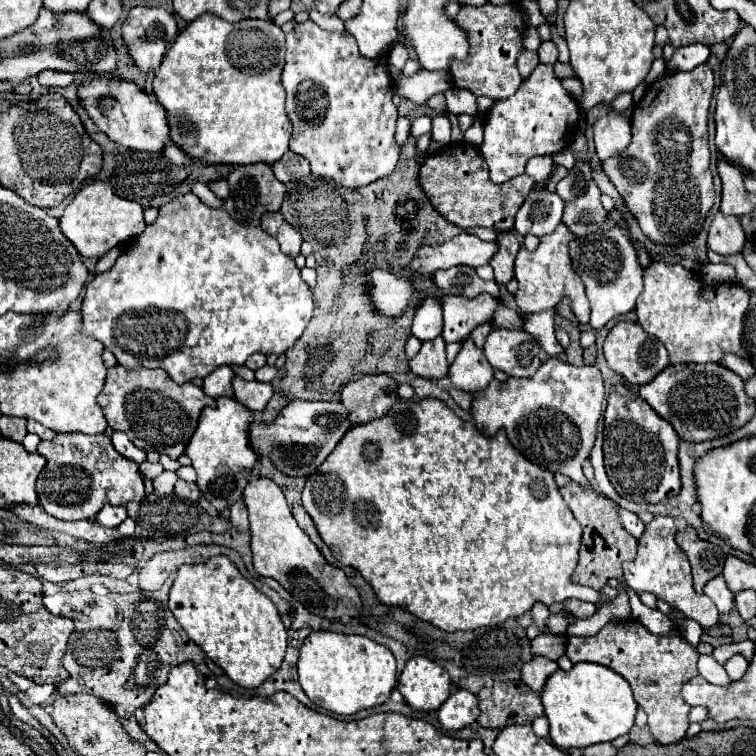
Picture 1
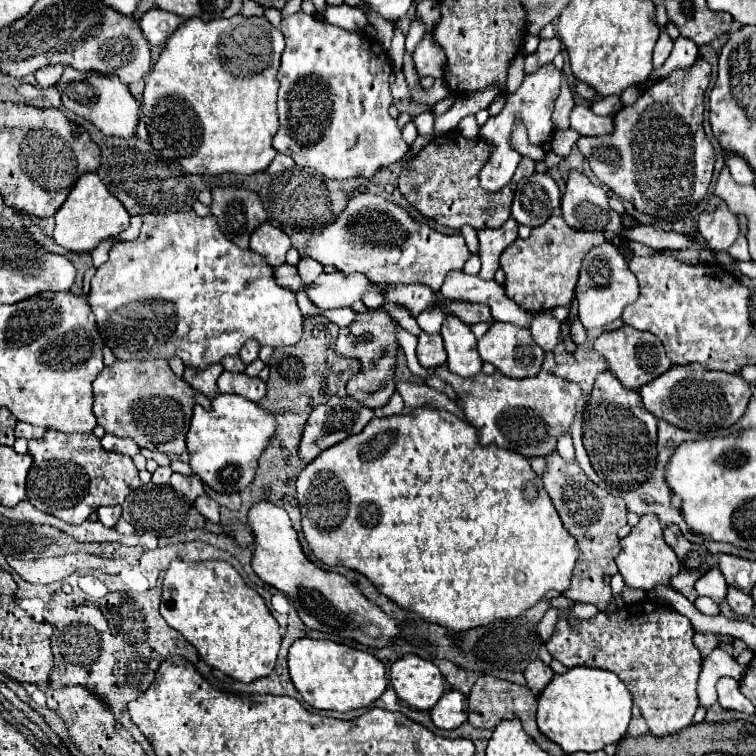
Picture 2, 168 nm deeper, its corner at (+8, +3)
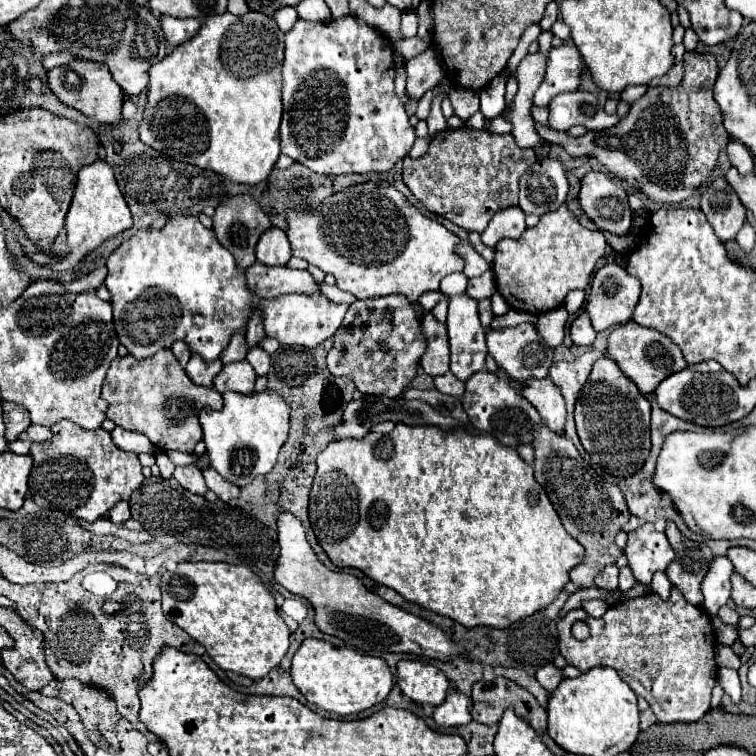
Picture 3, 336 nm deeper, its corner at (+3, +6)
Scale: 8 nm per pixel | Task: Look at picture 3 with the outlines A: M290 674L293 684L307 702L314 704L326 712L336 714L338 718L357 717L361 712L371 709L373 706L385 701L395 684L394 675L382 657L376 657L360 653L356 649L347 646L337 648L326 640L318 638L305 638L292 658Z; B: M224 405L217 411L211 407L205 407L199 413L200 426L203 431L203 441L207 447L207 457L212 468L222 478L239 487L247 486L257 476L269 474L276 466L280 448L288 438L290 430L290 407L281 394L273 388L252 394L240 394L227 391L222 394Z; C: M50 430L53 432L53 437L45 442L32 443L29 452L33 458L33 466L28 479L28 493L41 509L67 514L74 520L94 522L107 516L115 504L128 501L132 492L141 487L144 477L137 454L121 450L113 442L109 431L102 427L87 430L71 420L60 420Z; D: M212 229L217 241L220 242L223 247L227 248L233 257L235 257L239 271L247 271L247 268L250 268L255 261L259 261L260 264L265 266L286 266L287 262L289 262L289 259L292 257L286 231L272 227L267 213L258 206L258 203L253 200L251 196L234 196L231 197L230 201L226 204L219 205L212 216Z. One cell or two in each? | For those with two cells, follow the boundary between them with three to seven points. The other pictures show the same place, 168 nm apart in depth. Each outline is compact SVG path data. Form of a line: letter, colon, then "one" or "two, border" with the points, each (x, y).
A: one
B: one
C: one
D: two, border (272, 227), (269, 227), (256, 242), (254, 254), (257, 260)

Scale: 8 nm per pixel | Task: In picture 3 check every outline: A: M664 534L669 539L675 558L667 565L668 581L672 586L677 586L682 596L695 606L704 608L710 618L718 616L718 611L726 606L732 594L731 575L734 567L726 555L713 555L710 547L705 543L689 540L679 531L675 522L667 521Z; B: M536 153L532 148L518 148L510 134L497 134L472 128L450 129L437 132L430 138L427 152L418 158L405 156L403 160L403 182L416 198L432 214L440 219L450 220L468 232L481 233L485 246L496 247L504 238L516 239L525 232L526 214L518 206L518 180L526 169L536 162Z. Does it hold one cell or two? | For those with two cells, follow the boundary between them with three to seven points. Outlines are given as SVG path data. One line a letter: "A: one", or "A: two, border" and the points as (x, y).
A: two, border (714, 555), (699, 584), (703, 596), (702, 606)
B: two, border (517, 205), (500, 209), (488, 221), (482, 233)

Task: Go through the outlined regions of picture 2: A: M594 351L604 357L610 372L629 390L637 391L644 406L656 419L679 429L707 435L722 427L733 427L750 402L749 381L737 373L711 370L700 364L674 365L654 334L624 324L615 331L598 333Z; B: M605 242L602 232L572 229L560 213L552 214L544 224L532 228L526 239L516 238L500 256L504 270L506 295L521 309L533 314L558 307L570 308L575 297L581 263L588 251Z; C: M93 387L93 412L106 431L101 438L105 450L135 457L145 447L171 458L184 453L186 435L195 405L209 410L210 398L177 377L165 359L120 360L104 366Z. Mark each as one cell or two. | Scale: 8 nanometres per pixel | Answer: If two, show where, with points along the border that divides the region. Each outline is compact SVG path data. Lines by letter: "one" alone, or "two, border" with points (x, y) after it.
A: two, border (673, 364), (662, 374), (646, 382), (639, 391)
B: one
C: two, border (106, 433), (112, 432), (118, 436), (131, 438), (141, 447)

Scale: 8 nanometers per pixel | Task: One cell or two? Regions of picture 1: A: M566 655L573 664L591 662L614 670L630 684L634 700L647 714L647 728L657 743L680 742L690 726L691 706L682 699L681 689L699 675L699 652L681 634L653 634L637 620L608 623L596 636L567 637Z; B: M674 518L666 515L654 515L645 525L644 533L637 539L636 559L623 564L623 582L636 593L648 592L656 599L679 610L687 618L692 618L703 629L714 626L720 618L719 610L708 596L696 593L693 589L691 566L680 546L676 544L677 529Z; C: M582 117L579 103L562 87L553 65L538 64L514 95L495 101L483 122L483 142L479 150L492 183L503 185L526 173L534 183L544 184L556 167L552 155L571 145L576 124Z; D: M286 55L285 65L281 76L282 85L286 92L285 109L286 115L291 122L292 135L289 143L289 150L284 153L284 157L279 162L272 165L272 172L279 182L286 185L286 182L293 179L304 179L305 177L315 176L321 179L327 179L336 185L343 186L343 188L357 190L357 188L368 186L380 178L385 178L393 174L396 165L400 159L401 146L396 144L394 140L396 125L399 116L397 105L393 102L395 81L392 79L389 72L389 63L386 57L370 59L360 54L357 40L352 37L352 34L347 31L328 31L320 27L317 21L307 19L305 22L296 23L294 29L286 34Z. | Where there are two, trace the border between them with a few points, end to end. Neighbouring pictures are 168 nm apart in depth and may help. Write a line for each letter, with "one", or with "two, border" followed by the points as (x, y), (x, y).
A: one
B: one
C: two, border (551, 155), (535, 156), (524, 166), (525, 172)
D: two, border (289, 149), (298, 153), (307, 161), (311, 175)

